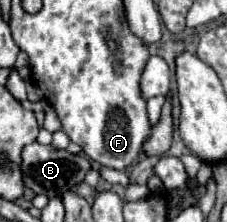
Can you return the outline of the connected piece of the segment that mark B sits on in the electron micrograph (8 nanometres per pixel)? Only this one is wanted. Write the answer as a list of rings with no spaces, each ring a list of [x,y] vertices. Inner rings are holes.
[[[32,142],[22,150],[20,170],[22,170],[24,186],[30,188],[34,194],[46,194],[48,198],[60,196],[66,190],[74,190],[76,184],[84,180],[88,168],[90,168],[90,160],[84,154],[70,154],[66,150],[42,146],[38,142]]]

